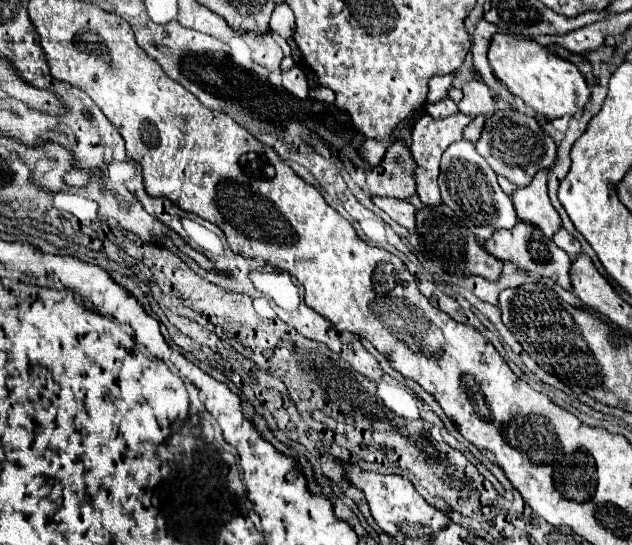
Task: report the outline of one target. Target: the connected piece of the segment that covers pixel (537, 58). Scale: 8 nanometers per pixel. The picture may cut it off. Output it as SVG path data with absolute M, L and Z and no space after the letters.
M495 34L489 44L489 64L493 74L509 88L511 94L519 96L527 106L531 106L537 114L543 114L547 120L575 116L583 110L591 96L581 72L569 60L549 54L535 40L517 40L507 34Z

